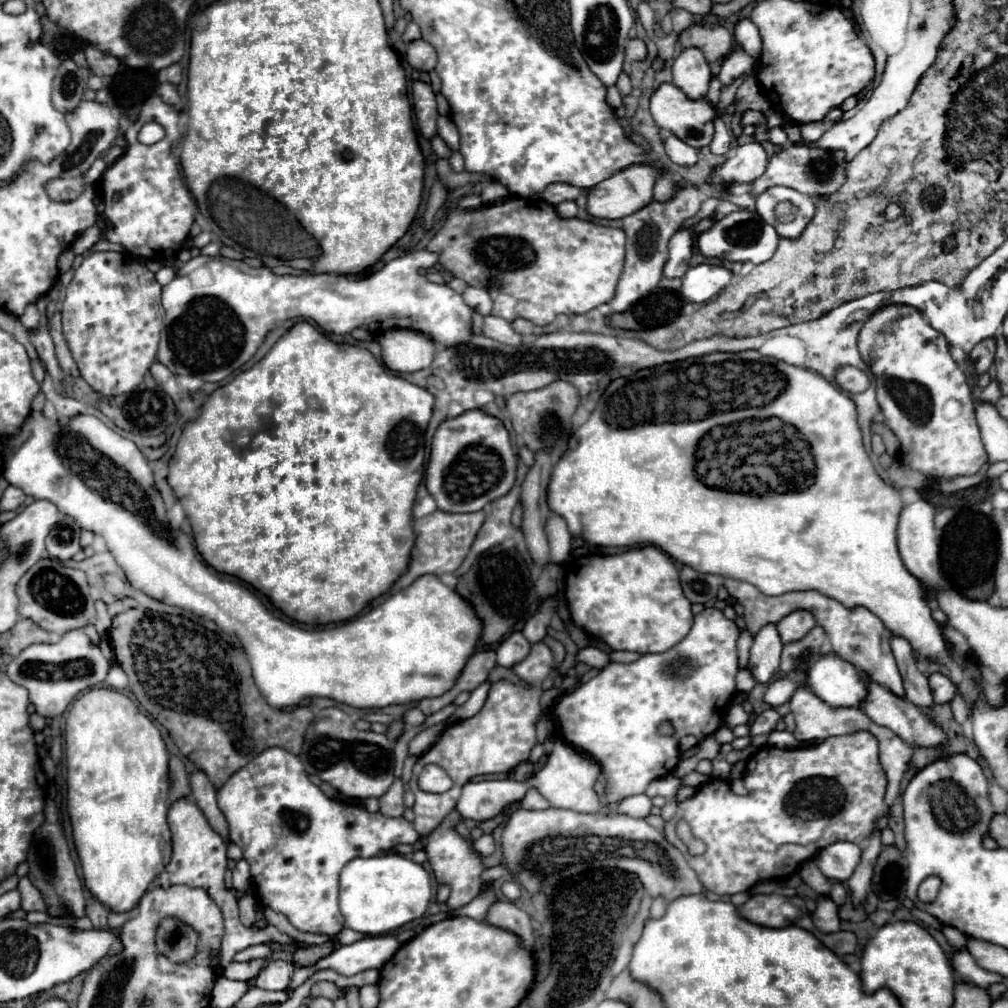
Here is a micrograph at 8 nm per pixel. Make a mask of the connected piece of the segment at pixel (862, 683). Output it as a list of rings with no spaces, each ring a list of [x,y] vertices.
[[[828,653],[810,665],[806,687],[832,707],[858,707],[866,697],[866,679],[864,671]]]

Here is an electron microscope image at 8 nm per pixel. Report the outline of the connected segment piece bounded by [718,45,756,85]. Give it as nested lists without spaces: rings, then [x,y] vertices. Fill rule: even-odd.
[[[738,45],[722,63],[722,71],[720,71],[720,81],[722,85],[732,83],[736,77],[740,75],[750,75],[756,69],[756,59],[750,57],[748,53],[744,53],[744,49]]]

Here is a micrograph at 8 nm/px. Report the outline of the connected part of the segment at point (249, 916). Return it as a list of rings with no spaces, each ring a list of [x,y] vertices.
[[[244,895],[238,899],[238,905],[240,905],[240,921],[248,927],[254,925],[254,905],[256,905],[256,899],[252,895]]]

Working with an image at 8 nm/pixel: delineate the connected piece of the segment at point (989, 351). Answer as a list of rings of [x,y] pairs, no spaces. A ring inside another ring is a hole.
[[[990,337],[990,339],[984,339],[980,341],[980,345],[976,345],[972,351],[970,351],[970,357],[976,365],[976,373],[984,373],[988,371],[988,367],[994,363],[994,357],[996,357],[996,339]]]

